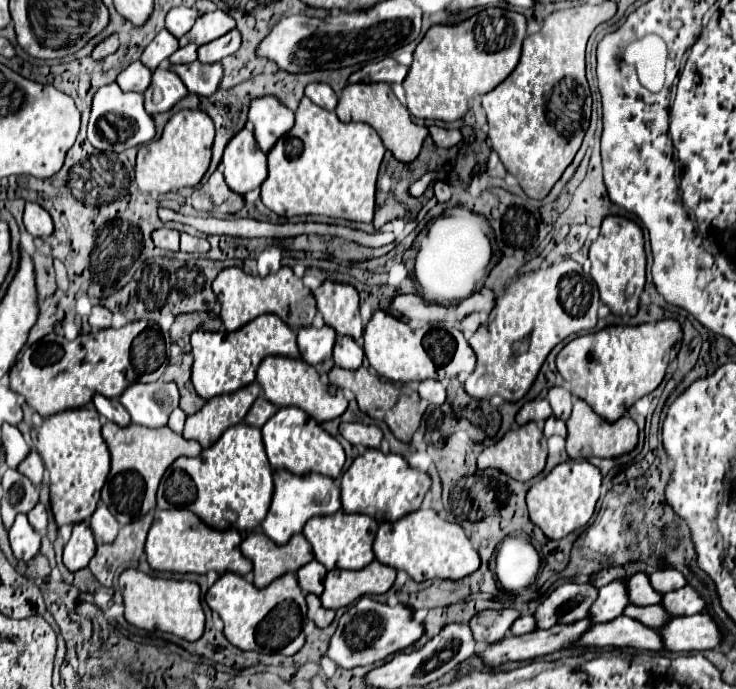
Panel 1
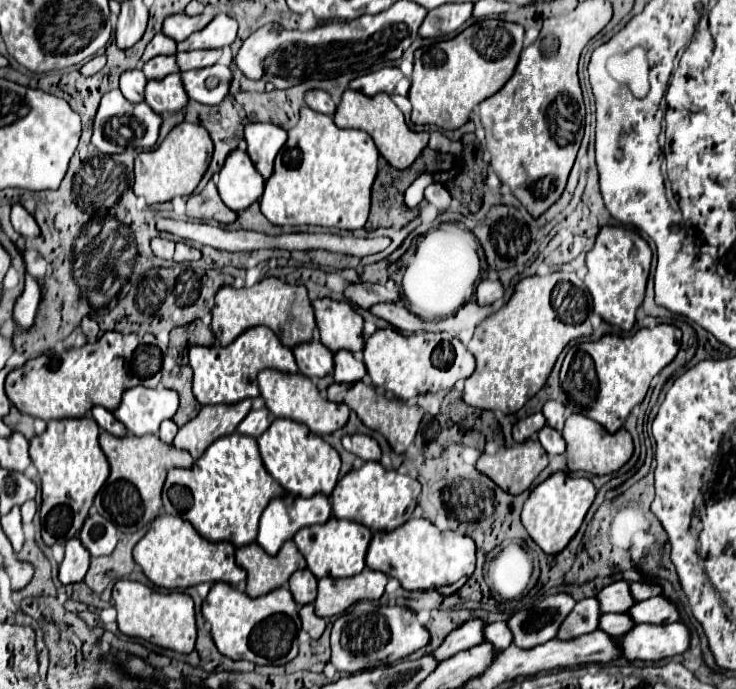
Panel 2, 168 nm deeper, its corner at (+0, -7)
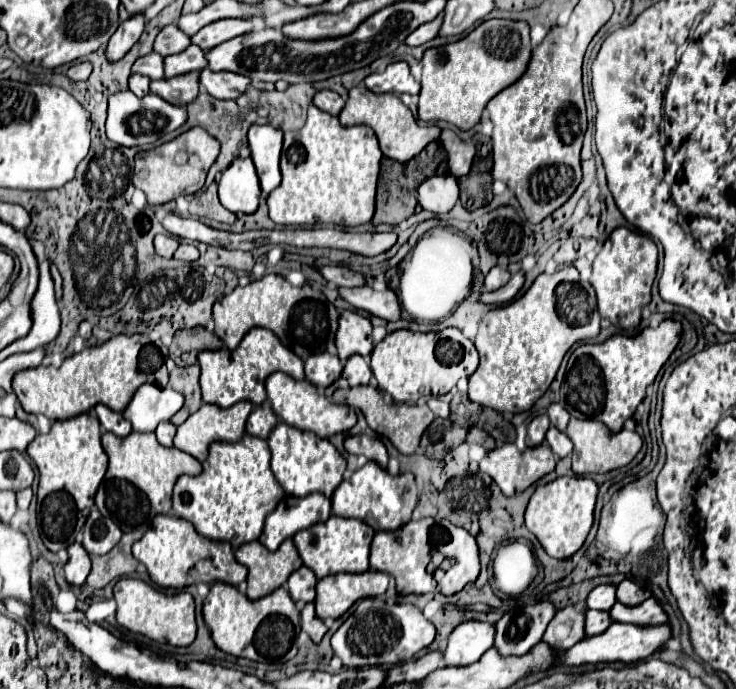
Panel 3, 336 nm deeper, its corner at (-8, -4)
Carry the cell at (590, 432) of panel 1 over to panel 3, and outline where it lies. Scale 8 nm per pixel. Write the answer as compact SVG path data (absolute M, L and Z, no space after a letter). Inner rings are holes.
M571 418L569 426L567 426L567 436L571 438L571 442L575 444L573 450L573 472L575 474L605 474L609 470L627 466L637 452L641 450L641 436L637 432L629 432L629 430L621 430L621 432L611 432L607 426L603 426L603 422L597 420L577 420Z

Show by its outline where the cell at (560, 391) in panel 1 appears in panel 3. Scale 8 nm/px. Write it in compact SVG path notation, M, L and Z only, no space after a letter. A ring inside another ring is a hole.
M551 404L551 406L547 408L547 416L549 416L551 424L553 424L559 432L565 432L567 422L569 422L569 412L565 410L563 404Z

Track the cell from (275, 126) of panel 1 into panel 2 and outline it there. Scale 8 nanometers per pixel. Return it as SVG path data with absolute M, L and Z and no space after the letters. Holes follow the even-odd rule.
M247 123L245 141L255 169L267 179L271 175L275 155L287 141L287 131L275 123Z

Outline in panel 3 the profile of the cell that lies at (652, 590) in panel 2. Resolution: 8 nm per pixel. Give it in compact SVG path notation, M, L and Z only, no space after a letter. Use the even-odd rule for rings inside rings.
M623 580L623 582L617 584L615 596L617 596L617 602L621 602L621 604L625 604L625 606L637 606L637 604L641 604L643 600L649 598L649 592L643 590L643 588L639 588L639 586L637 586L635 582L631 582L631 580Z

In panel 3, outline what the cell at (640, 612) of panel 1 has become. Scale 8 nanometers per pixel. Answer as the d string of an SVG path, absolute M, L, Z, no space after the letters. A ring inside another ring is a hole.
M585 610L585 636L601 634L611 626L611 618L607 618L607 612L599 610Z

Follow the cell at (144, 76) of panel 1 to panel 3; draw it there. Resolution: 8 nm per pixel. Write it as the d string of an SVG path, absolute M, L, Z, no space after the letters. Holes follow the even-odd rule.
M133 74L133 76L129 78L129 90L131 90L137 98L141 98L141 96L145 96L145 94L149 92L149 84L151 84L151 80L149 80L147 76L141 76L141 74Z

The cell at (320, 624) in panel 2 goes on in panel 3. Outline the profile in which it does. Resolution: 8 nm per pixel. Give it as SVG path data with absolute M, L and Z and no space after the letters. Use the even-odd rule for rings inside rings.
M305 604L305 606L303 606L303 610L301 610L301 628L303 628L303 632L309 634L309 638L311 638L315 644L319 644L321 638L325 636L327 626L323 624L323 620L317 618L313 604Z

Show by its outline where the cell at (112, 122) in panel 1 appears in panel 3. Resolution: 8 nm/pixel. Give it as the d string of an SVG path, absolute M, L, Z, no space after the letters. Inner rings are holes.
M131 90L117 92L109 96L107 110L107 136L119 146L147 146L155 144L161 136L181 128L187 120L187 110L183 106L169 104L161 96L149 92L145 98L137 98Z

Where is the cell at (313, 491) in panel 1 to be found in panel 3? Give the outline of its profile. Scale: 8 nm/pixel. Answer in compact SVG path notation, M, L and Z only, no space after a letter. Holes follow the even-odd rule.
M309 494L305 498L285 496L277 508L267 516L259 542L267 550L277 550L279 544L295 532L305 530L331 516L331 500L323 494Z

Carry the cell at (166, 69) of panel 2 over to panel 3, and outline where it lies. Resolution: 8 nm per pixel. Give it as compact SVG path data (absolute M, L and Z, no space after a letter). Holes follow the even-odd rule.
M151 52L147 56L141 56L135 60L131 66L131 74L143 74L149 76L151 80L161 80L163 78L163 56Z

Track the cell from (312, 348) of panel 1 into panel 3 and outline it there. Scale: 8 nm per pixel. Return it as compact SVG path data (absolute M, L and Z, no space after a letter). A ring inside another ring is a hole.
M329 352L311 354L305 360L305 378L313 382L317 388L331 386L341 376L341 370L343 364L339 362L337 356L331 356Z

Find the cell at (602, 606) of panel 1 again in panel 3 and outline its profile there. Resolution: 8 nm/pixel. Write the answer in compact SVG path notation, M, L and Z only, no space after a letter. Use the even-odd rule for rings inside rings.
M573 606L559 610L543 634L543 642L553 650L567 650L579 642L579 638L585 638L583 612L577 612Z

